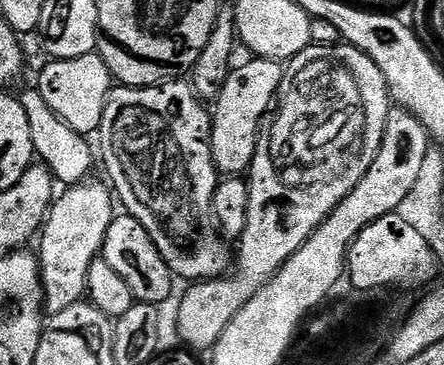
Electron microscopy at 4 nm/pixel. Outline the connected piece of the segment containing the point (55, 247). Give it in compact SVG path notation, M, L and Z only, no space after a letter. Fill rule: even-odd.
M93 179L85 180L83 183L78 185L73 185L71 187L65 188L62 192L64 192L61 196L60 194L53 200L52 208L48 212L48 216L45 220L45 223L42 227L40 233L40 249L38 248L38 260L40 263L40 274L43 279L43 291L45 297L45 310L49 314L53 313L61 313L66 309L66 307L70 307L71 305L79 305L81 302L85 300L87 291L88 291L88 268L90 267L90 263L94 263L94 259L96 257L101 256L102 250L104 248L104 236L106 235L106 231L110 227L110 223L112 222L112 218L114 216L114 210L112 210L112 201L114 205L114 193L111 188L107 184L99 185L98 182L92 181Z

